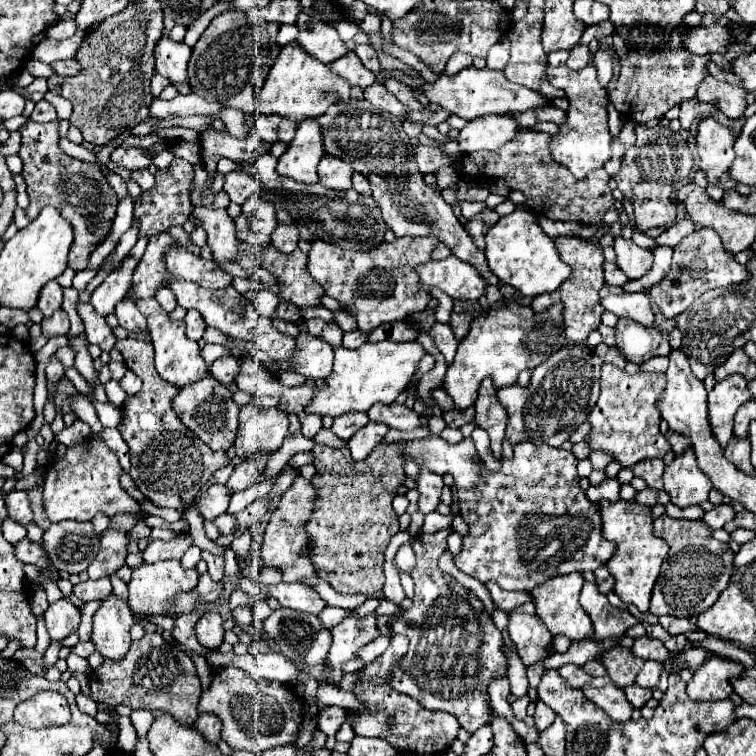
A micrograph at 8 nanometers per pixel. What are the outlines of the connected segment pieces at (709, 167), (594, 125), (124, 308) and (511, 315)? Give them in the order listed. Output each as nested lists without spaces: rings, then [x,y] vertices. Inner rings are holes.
[[[704,118],[698,124],[698,156],[700,168],[706,172],[708,182],[726,188],[738,188],[738,182],[730,180],[730,166],[734,162],[734,142],[736,134],[726,126],[718,124],[714,118]]]
[[[588,64],[582,70],[570,70],[568,66],[558,68],[548,66],[546,78],[554,88],[562,88],[570,102],[566,122],[558,126],[560,132],[550,140],[550,154],[558,164],[566,166],[578,180],[584,180],[588,172],[602,168],[604,162],[610,158],[612,136],[608,132],[608,114],[606,114],[608,92],[600,88],[596,68],[592,64]]]
[[[124,298],[118,306],[116,306],[116,318],[120,322],[122,328],[126,328],[128,332],[140,332],[146,330],[146,318],[140,314],[140,310],[132,304],[132,300]]]
[[[498,302],[494,304],[486,316],[474,318],[470,332],[458,344],[458,352],[454,362],[448,366],[448,372],[442,380],[442,390],[452,398],[456,410],[466,410],[474,404],[480,382],[484,378],[492,378],[494,388],[512,386],[518,380],[522,370],[534,370],[538,364],[546,362],[546,358],[558,352],[566,344],[564,338],[564,320],[562,320],[562,304],[554,304],[552,308],[536,314],[528,306],[520,306],[516,302]]]

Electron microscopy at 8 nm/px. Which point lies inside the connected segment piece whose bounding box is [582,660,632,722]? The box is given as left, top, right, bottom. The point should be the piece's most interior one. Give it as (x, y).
(602, 692)

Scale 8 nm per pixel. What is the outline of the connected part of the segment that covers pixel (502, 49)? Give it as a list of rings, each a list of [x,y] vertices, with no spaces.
[[[502,38],[502,42],[498,42],[490,54],[486,56],[486,68],[492,70],[504,70],[504,66],[510,60],[510,42],[506,38]]]

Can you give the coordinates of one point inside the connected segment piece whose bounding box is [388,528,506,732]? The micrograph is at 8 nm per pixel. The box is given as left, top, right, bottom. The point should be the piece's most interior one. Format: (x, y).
(455, 650)

